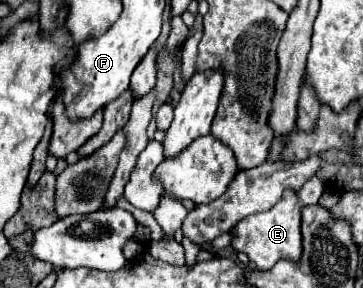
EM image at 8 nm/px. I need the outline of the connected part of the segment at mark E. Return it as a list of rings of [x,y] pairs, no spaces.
[[[286,191],[272,209],[254,213],[254,215],[242,219],[240,223],[236,223],[236,227],[232,229],[232,233],[234,233],[232,247],[236,251],[246,253],[258,271],[270,271],[274,267],[274,263],[278,263],[280,259],[290,259],[290,261],[298,263],[298,259],[302,257],[300,211],[302,211],[302,205],[298,203],[296,193]]]

